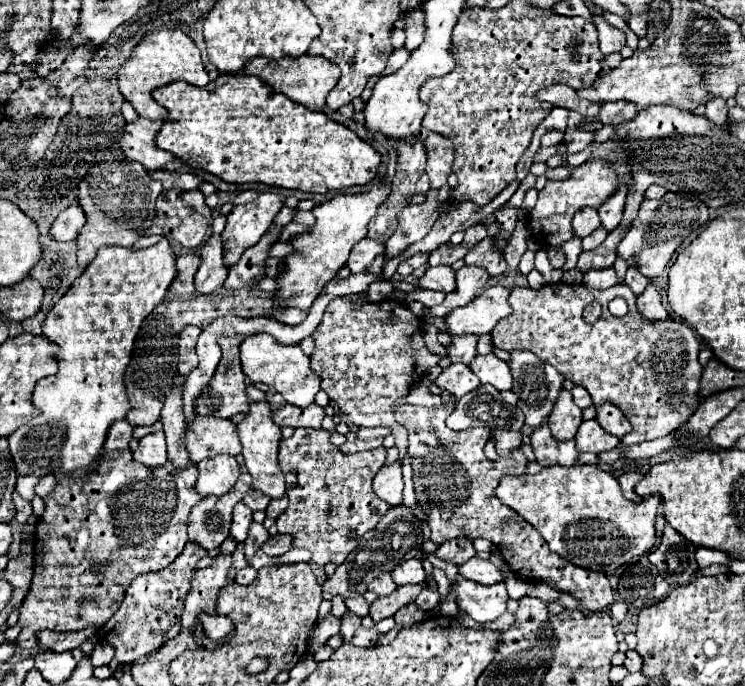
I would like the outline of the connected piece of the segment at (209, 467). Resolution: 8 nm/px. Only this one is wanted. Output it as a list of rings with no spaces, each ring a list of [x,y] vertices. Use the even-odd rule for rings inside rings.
[[[215,455],[197,463],[199,479],[197,491],[201,497],[225,495],[241,475],[241,467],[233,455]]]

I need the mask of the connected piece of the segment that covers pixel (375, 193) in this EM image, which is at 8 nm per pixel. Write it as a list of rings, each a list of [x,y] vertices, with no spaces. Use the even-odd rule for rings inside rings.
[[[383,183],[377,189],[371,189],[369,193],[357,193],[357,195],[339,193],[331,201],[313,209],[317,223],[311,227],[311,233],[291,239],[297,253],[285,259],[285,271],[277,277],[281,289],[275,293],[279,295],[279,299],[283,299],[283,303],[287,303],[287,307],[309,309],[313,305],[321,289],[339,273],[339,267],[347,263],[353,245],[367,235],[369,221],[375,217],[377,207],[387,199],[389,193],[391,185]]]

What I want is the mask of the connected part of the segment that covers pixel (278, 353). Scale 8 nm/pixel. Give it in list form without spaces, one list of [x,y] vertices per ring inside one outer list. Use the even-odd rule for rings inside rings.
[[[267,333],[245,337],[241,343],[241,367],[251,383],[265,383],[271,389],[279,391],[283,399],[297,407],[309,407],[317,395],[319,377],[311,371],[309,357],[299,345],[281,345]]]

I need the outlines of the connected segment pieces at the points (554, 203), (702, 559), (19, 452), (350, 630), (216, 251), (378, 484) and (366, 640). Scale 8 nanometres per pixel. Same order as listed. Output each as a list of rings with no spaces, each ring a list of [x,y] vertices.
[[[591,159],[583,165],[575,167],[571,175],[563,181],[547,181],[543,191],[539,193],[535,209],[529,213],[529,225],[535,235],[535,239],[549,247],[549,245],[561,245],[569,241],[571,235],[571,219],[573,215],[583,207],[595,207],[599,209],[619,187],[619,177],[615,169],[611,169],[611,163],[605,159]]]
[[[703,547],[697,549],[695,553],[695,561],[699,567],[709,567],[713,563],[719,563],[719,565],[725,565],[729,561],[729,555],[723,555],[721,551],[707,551]]]
[[[165,237],[153,247],[139,251],[115,245],[101,247],[97,257],[73,281],[71,289],[47,313],[47,319],[43,321],[43,335],[59,347],[59,351],[55,353],[55,357],[59,359],[59,373],[39,381],[35,387],[33,403],[35,407],[41,407],[41,415],[31,423],[19,427],[9,437],[11,455],[21,475],[31,473],[41,479],[49,471],[73,473],[79,467],[89,467],[99,457],[109,425],[115,419],[123,419],[131,409],[121,377],[131,359],[133,341],[143,319],[153,311],[153,307],[161,303],[169,285],[177,277],[175,261],[177,257]]]
[[[347,611],[347,613],[341,617],[341,633],[343,633],[343,641],[351,641],[353,633],[357,631],[359,625],[361,625],[361,617],[357,617],[355,613]]]
[[[211,235],[207,237],[207,241],[201,245],[201,265],[199,271],[195,275],[195,285],[197,285],[197,293],[211,293],[211,291],[219,291],[223,287],[223,279],[227,279],[227,267],[223,263],[223,241],[221,235]]]
[[[401,461],[383,465],[375,479],[373,479],[373,489],[383,501],[387,501],[391,507],[401,503],[401,493],[403,493],[403,475],[401,475]]]
[[[359,629],[357,631],[357,635],[355,635],[355,641],[353,641],[353,645],[357,645],[357,647],[369,647],[369,645],[375,645],[375,639],[377,639],[377,633],[375,633],[375,629]]]

